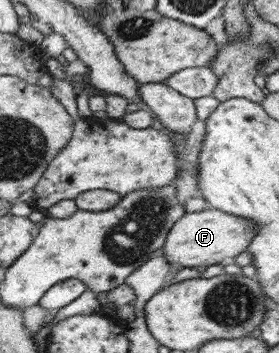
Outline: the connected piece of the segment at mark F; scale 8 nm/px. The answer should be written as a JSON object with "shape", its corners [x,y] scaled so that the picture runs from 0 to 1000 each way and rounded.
{"shape":[[[746,584],[717,601],[670,603],[638,626],[573,717],[642,762],[806,748],[882,714],[925,657],[921,632],[900,620]]]}

